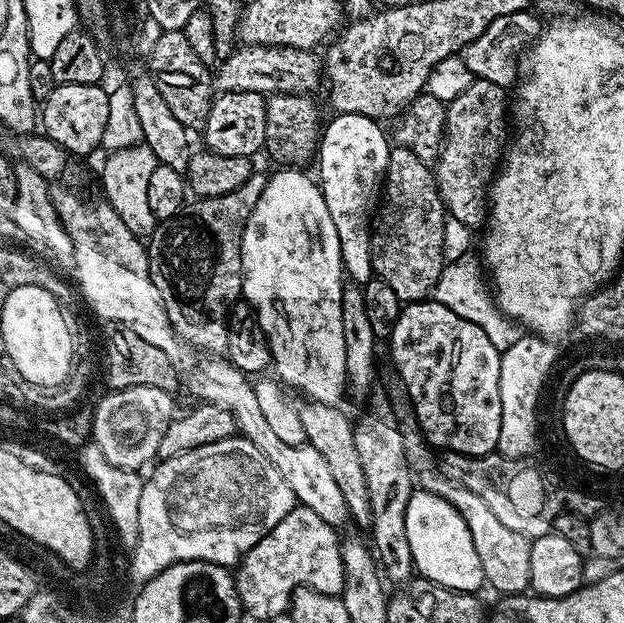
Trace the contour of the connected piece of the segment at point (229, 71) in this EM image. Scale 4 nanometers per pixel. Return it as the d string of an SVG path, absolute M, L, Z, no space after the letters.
M243 44L232 55L223 58L212 77L212 84L217 92L235 93L252 91L263 95L276 93L310 95L321 82L324 65L313 50L276 47L275 45Z

